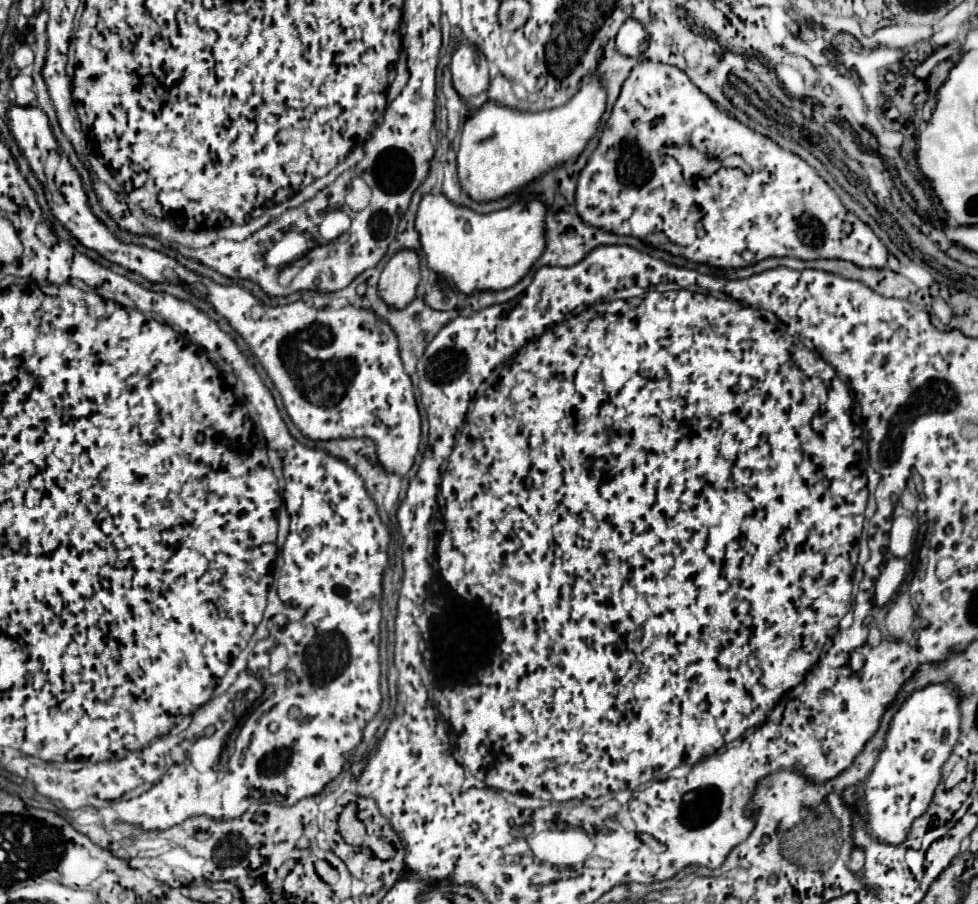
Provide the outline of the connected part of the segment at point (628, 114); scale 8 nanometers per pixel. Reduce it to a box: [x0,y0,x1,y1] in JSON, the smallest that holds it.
[576,59,888,269]

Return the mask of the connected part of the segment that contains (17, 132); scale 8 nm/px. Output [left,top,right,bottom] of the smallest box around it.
[6,103,58,185]

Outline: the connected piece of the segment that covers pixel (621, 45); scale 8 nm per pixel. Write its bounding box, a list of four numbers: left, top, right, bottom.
[616,19,648,57]

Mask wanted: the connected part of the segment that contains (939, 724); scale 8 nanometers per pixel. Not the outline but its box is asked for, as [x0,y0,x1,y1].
[844,685,960,845]

